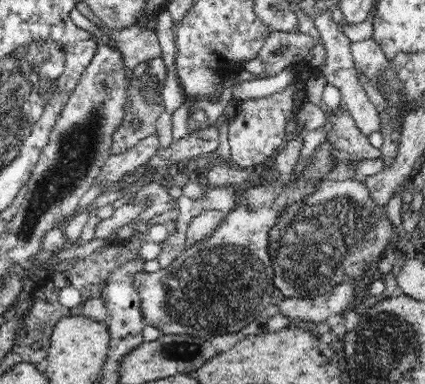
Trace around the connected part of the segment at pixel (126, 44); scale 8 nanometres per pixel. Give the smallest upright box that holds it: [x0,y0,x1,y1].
[100,23,162,71]

